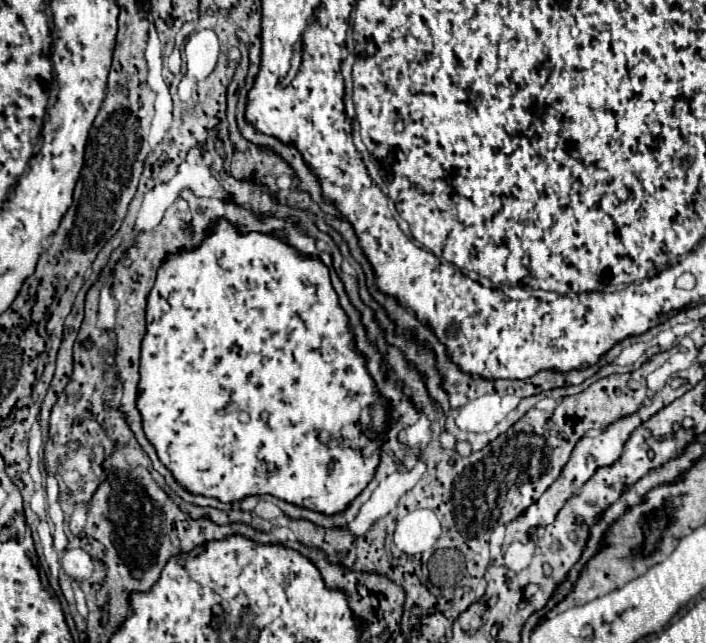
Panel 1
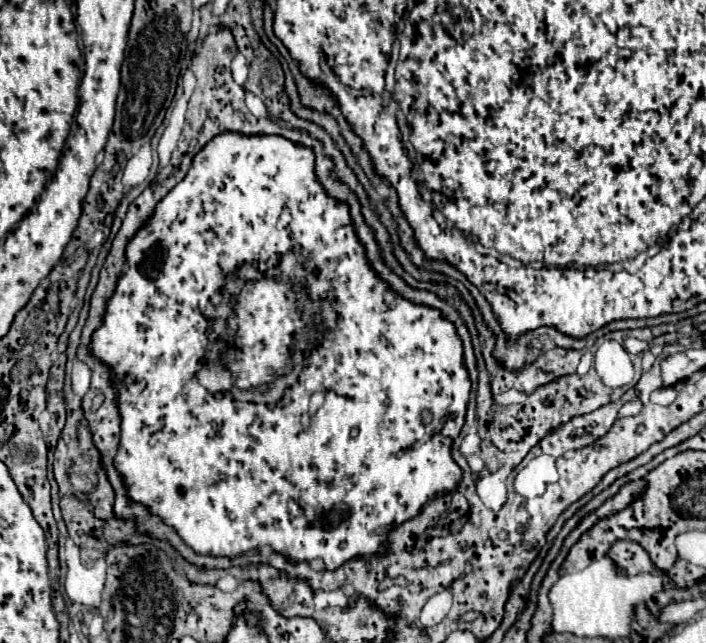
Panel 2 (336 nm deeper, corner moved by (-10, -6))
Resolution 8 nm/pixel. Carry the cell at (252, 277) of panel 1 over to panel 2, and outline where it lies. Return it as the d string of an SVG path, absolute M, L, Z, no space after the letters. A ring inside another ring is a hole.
M225 131L225 133L219 133L219 135L215 135L215 137L213 137L213 139L211 139L211 141L209 141L209 143L207 143L207 145L205 145L205 147L203 147L203 149L201 149L201 153L197 153L197 155L195 155L195 159L193 159L193 163L191 163L191 167L189 167L189 171L187 171L187 175L185 175L185 179L183 179L183 181L179 181L179 183L177 183L177 185L175 185L175 187L173 187L173 189L171 189L171 191L169 191L169 193L167 193L167 195L165 195L165 197L163 197L163 199L161 199L161 201L159 201L159 203L157 203L157 205L155 205L155 211L153 211L153 215L151 215L151 219L147 219L147 223L145 223L145 225L143 225L143 227L141 227L141 229L139 229L139 231L137 231L137 233L135 233L135 235L133 235L133 237L131 237L131 241L129 241L129 243L127 243L127 249L125 249L125 259L127 259L127 271L125 271L125 273L123 273L123 275L121 275L121 277L119 277L119 279L117 279L117 285L115 285L115 291L113 291L113 295L111 295L111 297L109 297L109 299L107 299L107 307L105 307L105 315L103 315L103 321L101 321L101 325L99 325L99 327L97 327L97 329L95 329L95 331L93 331L93 335L91 335L91 343L89 343L89 351L91 351L91 355L93 355L93 357L95 357L95 359L99 359L99 361L101 361L101 363L103 363L103 365L107 365L107 367L109 367L109 369L111 369L111 375L113 375L113 381L115 381L115 383L117 383L117 387L119 387L119 389L121 389L121 391L123 391L123 393L119 393L119 395L117 395L117 407L119 407L119 415L121 415L121 437L119 437L119 447L117 447L117 455L115 455L115 469L117 469L117 471L119 471L119 475L121 475L121 479L123 479L123 483L125 483L125 487L127 487L127 497L129 497L129 499L131 499L131 501L135 501L135 503L141 503L141 505L145 505L145 507L147 507L147 509L149 509L149 511L151 511L151 513L153 513L153 515L157 515L157 517L159 517L159 519L161 519L161 521L163 521L163 523L165 523L165 525L169 525L169 527L173 527L173 529L175 529L175 531L177 531L177 533L179 533L179 537L181 537L181 539L183 539L183 541L185 541L185 545L189 545L189 547L191 547L191 549L193 549L193 551L195 551L195 553L197 553L197 555L211 555L211 557L229 557L229 559L233 559L233 557L239 557L239 555L243 555L243 553L247 553L247 551L253 551L253 549L259 549L259 547L265 547L265 545L267 545L267 547L271 547L271 549L273 549L273 551L275 551L275 553L279 553L279 555L283 555L283 557L285 557L285 559L287 559L287 561L289 561L289 563L301 563L301 561L307 561L307 563L311 563L311 561L313 561L313 559L321 559L321 561L323 561L323 563L325 563L325 569L327 569L327 571L335 571L335 569L339 569L339 567L341 567L341 565L343 565L343 563L347 563L347 561L351 561L351 559L355 559L355 557L365 557L365 555L377 555L377 553L385 553L385 551L387 551L387 533L389 533L389 531L393 531L393 529L397 529L397 527L399 527L399 525L401 525L401 523L405 523L405 521L409 521L409 519L413 519L413 517L415 517L415 515L419 515L419 513L421 513L421 509L423 509L423 505L425 505L425 503L427 503L427 501L431 501L431 499L437 499L437 497L443 497L443 495L447 495L447 493L451 493L451 491L455 491L455 489L457 489L457 485L459 485L459 481L461 481L461 477L463 477L463 471L461 471L461 467L459 467L459 465L457 465L457 463L455 463L455 461L453 461L453 457L451 457L451 445L453 445L453 441L455 441L455 439L457 439L457 437L459 437L459 433L461 433L461 429L463 429L463 423L465 423L465 411L467 411L467 403L469 403L469 391L471 391L471 381L469 381L469 373L467 373L467 367L465 367L465 363L463 363L463 343L461 343L461 339L459 339L459 335L457 335L457 327L455 327L455 325L453 325L453 323L451 323L451 321L449 321L449 319L447 319L447 317L443 317L443 315L441 315L441 311L439 311L439 309L433 309L433 307L427 307L427 305L421 305L421 303L413 303L413 301L409 301L409 299L405 299L405 297L401 297L401 295L397 295L397 293L395 293L395 291L393 291L393 289L391 289L391 287L389 287L389 285L387 285L387 283L385 283L385 281L383 281L383 279L381 279L381 277L379 277L379 275L377 275L377 273L375 273L375 271L373 271L373 269L371 269L371 265L369 265L369 261L367 261L367 253L365 253L365 247L363 247L363 243L361 243L361 241L359 241L359 237L357 237L357 235L355 235L355 229L353 229L353 221L351 221L351 213L349 213L349 205L347 205L347 203L341 203L341 201L337 201L337 199L335 199L335 197L331 197L331 195L329 195L329 193L327 193L327 191L325 191L325 187L323 187L323 185L321 185L321 183L319 183L319 179L317 179L317 175L315 175L315 155L313 155L313 149L311 149L311 147L305 147L305 145L299 145L299 143L293 143L293 141L289 141L289 139L285 139L285 137L281 137L281 135L265 135L265 133L263 133L263 135L243 135L243 133L235 133L235 131ZM283 209L284 209L284 210L283 210ZM287 209L289 209L289 211L288 211L288 210L287 210ZM281 211L282 211L282 212L281 212ZM279 213L281 213L281 214L280 214L280 217L279 217ZM290 213L291 213L291 215L290 215ZM277 217L279 217L279 219L278 219L278 223L277 223ZM291 217L293 217L293 221L291 221ZM290 221L291 221L291 223L289 223L289 222L290 222ZM287 224L289 224L289 227L287 227L287 229L283 229L283 231L277 231L277 228L278 228L278 229L279 229L279 227L280 227L280 228L282 228L282 227L283 227L283 226L287 226ZM275 225L277 225L277 227L275 227ZM205 233L213 233L213 235L215 235L215 237L205 237ZM293 247L299 247L299 249L301 249L301 254L300 254L300 253L299 253L299 251L298 251L298 250L293 250L293 251L291 251L291 252L288 252L288 253L286 253L286 254L285 254L285 255L283 255L283 253L285 253L285 251L289 251L289 249L293 249ZM281 255L283 255L283 256L282 256L282 257L281 257ZM301 255L303 255L303 257L307 257L307 261L311 261L311 271L315 271L315 273L317 273L317 275L319 275L319 277L321 277L321 279L329 279L329 281L331 281L331 283L333 283L333 291L331 291L331 293L327 293L327 297L329 297L329 299L331 299L331 301L333 301L333 307L335 307L335 311L337 311L337 313L339 313L339 329L337 329L337 319L338 319L338 316L337 316L337 314L336 314L336 313L335 313L335 311L334 311L334 309L333 309L333 307L332 307L332 304L331 304L331 303L330 303L330 302L329 302L329 301L322 301L322 300L321 300L321 296L322 296L322 295L323 295L323 294L324 294L324 293L326 293L326 292L327 292L327 291L329 291L329 290L330 290L330 289L331 289L331 287L332 287L332 286L331 286L331 283L330 283L330 282L328 282L328 281L320 281L320 280L319 280L319 279L318 279L318 278L317 278L317 277L316 277L316 276L315 276L315 275L314 275L314 274L312 274L312 273L309 273L309 272L308 272L308 271L307 271L307 269L308 269L308 267L309 267L309 265L308 265L308 264L307 264L307 263L302 263L302 262L305 262L305 259L304 259L304 258L303 258L303 257L302 257L302 256L301 256ZM279 257L281 257L281 258L283 258L283 259L282 259L282 260L281 260L281 261L280 261L280 264L279 264L279 266L278 266L278 268L277 268L277 269L275 269L275 270L273 270L273 271L272 271L272 272L271 272L271 275L267 275L267 273L265 273L265 271L269 271L269 269L273 269L273 267L275 267L275 265L277 265L277 263L279 263ZM287 258L288 258L288 259L287 259ZM253 259L257 259L257 262L256 262L256 261L253 261ZM247 261L253 261L253 262L250 262L250 263L249 263L249 265L248 265L248 267L247 267L247 268L246 268L246 269L243 269L243 268L242 268L242 269L240 269L240 270L238 270L238 272L237 272L237 273L235 273L235 274L230 274L230 276L229 276L229 277L228 277L228 279L227 279L227 281L226 281L226 283L225 283L225 285L224 285L224 286L223 286L223 287L222 287L222 289L221 289L221 294L222 294L222 296L225 296L225 292L229 292L229 294L231 294L231 295L233 295L233 294L235 294L235 295L233 295L233 301L235 301L235 305L233 305L233 307L235 307L235 313L233 313L233 315L231 315L231 317L229 317L229 319L227 319L227 341L225 341L225 349L223 349L223 351L219 351L219 363L221 363L221 365L223 365L223 367L225 367L225 369L229 369L229 371L231 371L231 376L230 376L230 375L227 375L227 374L224 374L224 373L223 373L223 372L224 372L224 368L223 368L223 367L219 367L219 366L216 366L216 367L213 367L213 368L212 368L212 369L207 369L207 368L201 368L201 369L200 369L200 370L199 370L199 371L198 371L198 372L197 372L197 379L195 379L195 371L197 371L197 369L199 369L199 367L197 367L197 361L201 361L201 359L203 359L203 349L205 349L205 345L207 345L207 343L209 343L209 341L215 341L215 333L213 333L213 331L209 331L209 329L207 329L207 327L209 327L209 325L211 325L211 323L213 323L213 319L209 319L209 321L207 321L207 317L210 317L210 318L212 318L212 317L214 317L214 318L217 318L217 319L218 319L218 320L220 320L220 315L217 315L217 314L218 314L218 313L220 313L220 312L216 312L216 309L215 309L215 308L214 308L214 307L213 307L213 306L212 306L212 304L211 304L211 303L213 303L213 305L219 305L219 287L221 287L221 285L223 285L223 281L225 281L225 277L227 277L227 273L229 273L229 271L233 271L233 269L237 269L237 267L239 267L239 265L243 265L243 263L247 263ZM256 264L257 264L257 269L259 269L259 271L263 271L263 273L259 273L259 277L257 277L257 276L256 276L256 274L255 274L255 272L256 272L256 271L257 271L257 270L256 270ZM282 266L283 266L283 267L282 267ZM282 271L288 271L288 272L289 272L289 273L290 273L290 274L289 274L289 273L288 273L288 275L289 275L289 277L290 277L290 278L291 278L291 279L285 279L285 281L283 281L283 279L278 279L278 277L277 277L277 274L279 274L279 272L282 272ZM248 272L254 272L254 277L255 277L255 279L243 279L243 284L242 284L242 281L241 281L241 280L240 280L240 279L236 279L236 280L234 280L234 277L239 277L239 275L240 275L240 274L243 274L243 273L244 273L244 274L245 274L245 273L248 273ZM303 277L306 277L306 288L307 288L307 291L310 291L310 293L311 293L311 292L314 292L314 298L312 298L312 301L314 301L314 302L318 302L318 301L320 301L320 303L317 303L317 304L319 304L319 305L320 305L320 304L322 304L322 305L323 305L323 306L322 306L322 307L321 307L321 308L322 308L322 310L323 310L323 311L310 311L310 313L307 313L307 311L305 311L305 307L303 307L303 297L301 297L301 291L299 291L299 290L300 290L300 289L303 289L303 287L302 287L302 286L301 286L301 284L300 284L300 280L301 280L301 279L302 279L302 278L303 278ZM242 285L243 285L243 289L242 289ZM238 294L239 294L239 295L238 295ZM207 299L209 299L209 301L211 301L211 303L210 303L210 302L209 302L209 303L208 303L208 304L207 304L207 305L206 305L206 310L205 310L205 316L206 316L206 317L203 317L203 307L205 307L205 303L207 303ZM125 307L127 307L127 313L125 313ZM313 314L316 314L316 315L313 315ZM315 322L316 322L316 323L315 323ZM318 322L319 322L319 323L318 323ZM325 325L326 325L326 326L327 326L327 327L329 327L329 328L330 328L330 329L332 329L332 330L336 330L336 329L337 329L337 331L329 331L329 333L325 333L325 341L323 341L323 347L319 347L319 349L313 349L313 351L311 351L311 353L309 353L309 355L307 355L307 359L317 359L317 361L307 361L307 367L305 367L305 364L306 364L306 363L305 363L305 361L304 361L304 357L303 357L303 353L302 353L302 351L301 351L301 350L300 350L300 347L309 347L309 345L310 345L310 339L311 339L311 344L312 344L312 343L313 343L313 342L314 342L314 335L313 335L313 331L314 331L314 332L315 332L315 334L316 334L316 335L318 335L318 336L319 336L319 335L322 335L322 334L323 334L323 333L324 333L324 332L325 332L325 331L327 331L327 330L328 330L328 328L327 328L327 327L325 327ZM312 329L313 329L313 331L312 331ZM305 337L306 337L306 339L305 339ZM301 339L304 339L304 340L301 340ZM291 345L292 345L292 349L291 349ZM291 357L292 357L292 359L294 359L294 376L293 376L293 375L292 375L292 377L283 377L283 376L278 376L278 377L277 377L277 375L285 375L285 373L283 373L283 371L285 371L285 369L293 369L293 361L291 361ZM304 367L305 367L305 369L303 369L303 368L304 368ZM302 370L303 370L303 373L301 373L301 375L299 375L299 374L300 374L300 372L301 372L301 371L302 371ZM298 375L299 375L299 381L297 381L297 383L295 383L295 382L296 382L296 380L297 380L297 377L298 377ZM232 377L233 377L233 378L232 378ZM275 377L276 377L276 378L275 378ZM197 380L198 380L198 382L199 382L199 383L200 383L200 384L201 384L201 385L202 385L202 386L203 386L203 387L204 387L204 388L206 388L206 389L207 389L207 390L208 390L208 391L209 391L209 392L211 392L211 393L215 393L215 394L216 394L216 395L214 395L214 394L211 394L211 393L207 393L207 391L205 391L205 389L203 389L203 387L201 387L201 385L199 385L199 383L197 383ZM273 381L274 381L274 382L273 382ZM269 383L273 383L273 385L272 385L272 387L268 387L268 386L267 386L267 385L269 385ZM294 383L295 383L295 385L293 385L293 384L294 384ZM292 385L293 385L293 387L290 387L290 386L292 386ZM237 387L239 387L239 389L238 389L238 388L237 388ZM249 387L251 387L251 388L249 388ZM253 387L255 387L255 388L253 388ZM257 387L259 387L259 388L258 388L258 389L257 389ZM288 387L289 387L289 389L287 389L287 391L285 391L285 389L286 389L286 388L288 388ZM243 389L244 389L244 390L243 390ZM284 391L285 391L285 395L283 395L283 394L284 394ZM317 391L323 391L323 395L325 395L325 401L323 401L323 405L321 405L321 407L319 407L319 409L317 409L317 411L315 411L315 413L313 413L313 415L311 415L311 413L309 413L309 399L311 399L311 395L313 395L313 393L317 393ZM230 392L231 392L231 393L232 393L232 394L233 394L233 397L234 397L234 399L236 399L236 400L239 400L239 401L246 401L246 402L264 402L264 403L265 403L265 404L267 404L267 405L275 405L275 407L271 407L271 409L269 409L269 407L265 407L265 409L263 409L263 411L259 411L259 409L257 409L257 405L255 405L255 403L235 403L235 401L233 401L233 399L231 399L231 393L230 393ZM218 393L219 393L219 394L218 394ZM282 396L283 396L283 399L281 399L281 398L282 398ZM280 399L281 399L281 401L280 401ZM278 402L279 402L279 403L278 403ZM276 404L277 404L277 405L276 405ZM425 411L429 411L429 413L431 413L431 423L429 423L429 425L423 425L423 421L421 421L421 415L423 415L423 413L425 413ZM353 427L357 427L357 435L355 435L355 437L351 437L351 429L353 429ZM423 429L425 429L425 431L423 431ZM423 435L425 435L425 443L423 443ZM127 447L129 447L129 449L127 449ZM377 529L383 529L383 533L377 533Z

